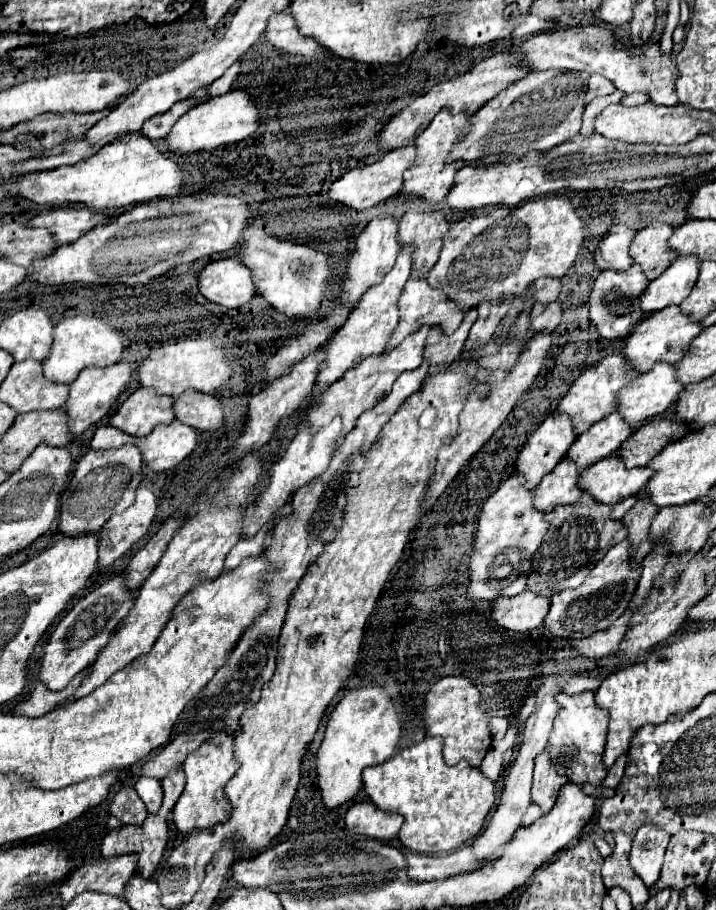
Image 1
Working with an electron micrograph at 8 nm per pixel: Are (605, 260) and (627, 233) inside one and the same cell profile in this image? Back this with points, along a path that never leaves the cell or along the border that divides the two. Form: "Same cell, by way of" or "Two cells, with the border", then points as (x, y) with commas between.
Same cell, by way of (611, 246)

